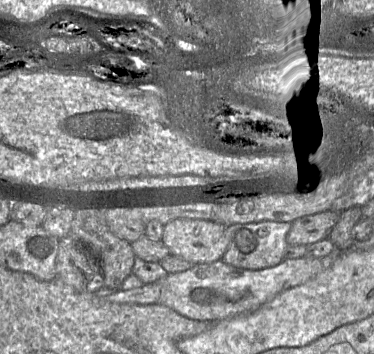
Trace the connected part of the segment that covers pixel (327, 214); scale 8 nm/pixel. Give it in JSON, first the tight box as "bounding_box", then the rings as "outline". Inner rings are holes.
{"bounding_box":[286,210,340,245],"outline":[[[327,210],[313,215],[304,216],[291,223],[286,236],[288,245],[310,245],[327,238],[337,223],[340,213]]]}

